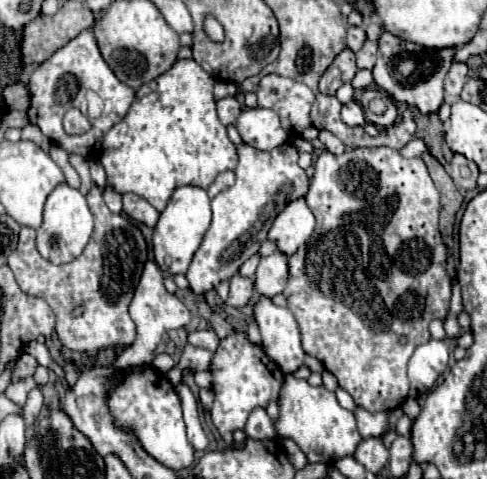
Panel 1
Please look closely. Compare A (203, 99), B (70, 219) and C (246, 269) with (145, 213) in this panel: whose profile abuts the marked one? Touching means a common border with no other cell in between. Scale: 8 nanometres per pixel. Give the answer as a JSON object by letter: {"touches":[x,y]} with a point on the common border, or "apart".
{"A":{"touches":[143,198]},"B":"apart","C":"apart"}

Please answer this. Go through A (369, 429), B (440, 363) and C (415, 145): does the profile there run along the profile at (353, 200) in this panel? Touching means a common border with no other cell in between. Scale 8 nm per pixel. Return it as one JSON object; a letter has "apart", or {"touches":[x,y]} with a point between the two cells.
{"A":{"touches":[371,410]},"B":{"touches":[407,365]},"C":{"touches":[407,156]}}

